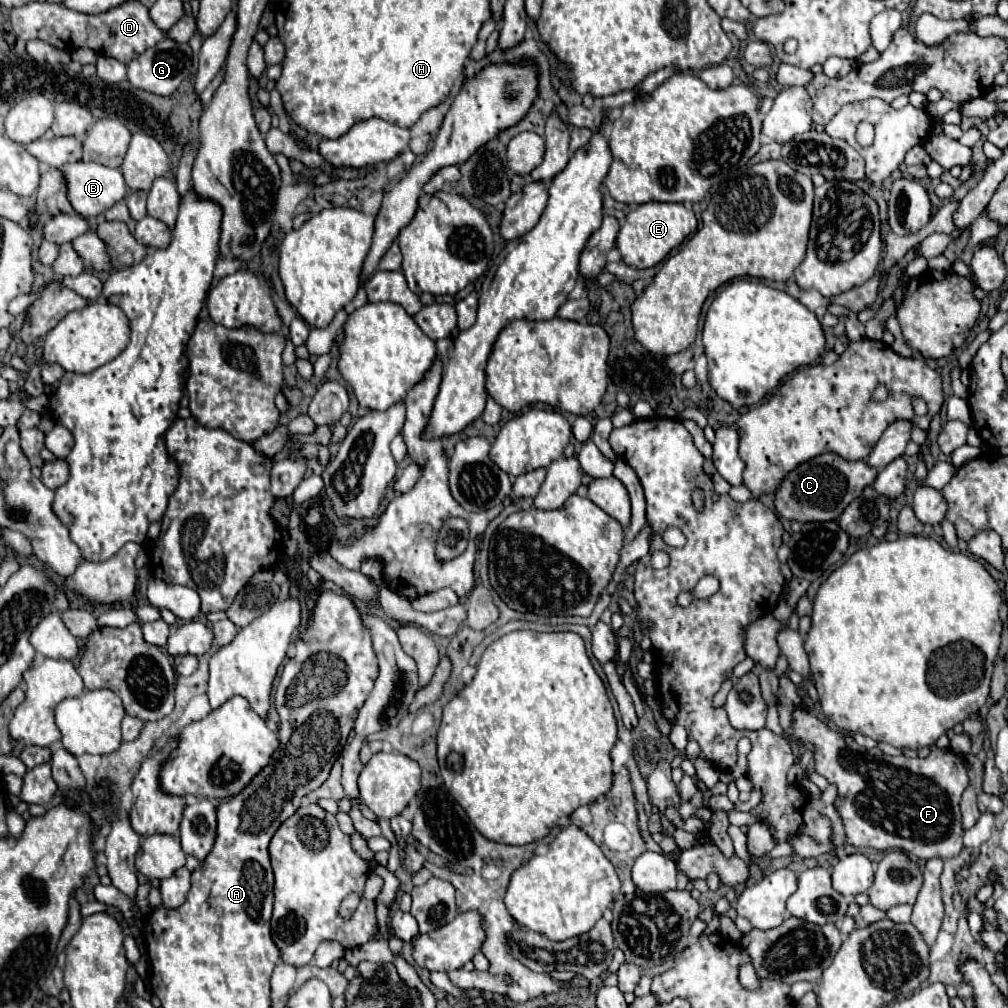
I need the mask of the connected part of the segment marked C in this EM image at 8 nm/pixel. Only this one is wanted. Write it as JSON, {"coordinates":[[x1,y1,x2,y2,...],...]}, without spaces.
{"coordinates":[[822,453,800,463,780,481,774,491,774,505,776,511,788,521,834,521,864,491,864,487,874,483,874,479,876,471,872,471,866,461,846,461,834,453]]}

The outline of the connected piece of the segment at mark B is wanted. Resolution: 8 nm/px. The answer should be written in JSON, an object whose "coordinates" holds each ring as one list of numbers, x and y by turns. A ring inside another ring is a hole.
{"coordinates":[[78,161,78,163,66,163,60,171,68,185,68,201,82,217,102,215,116,201,126,197,126,183,118,169,110,169,110,167,104,167,94,161]]}

